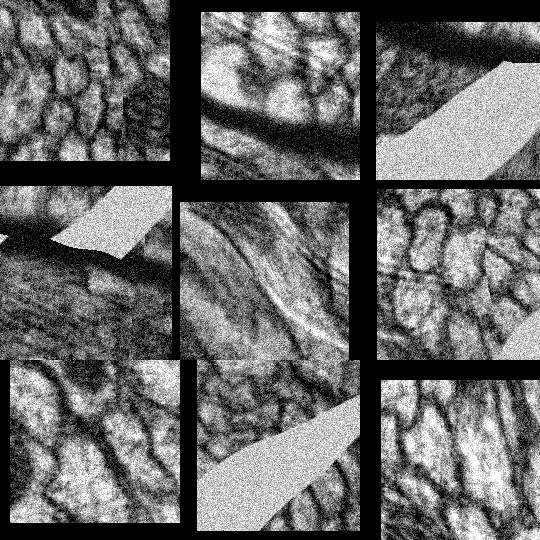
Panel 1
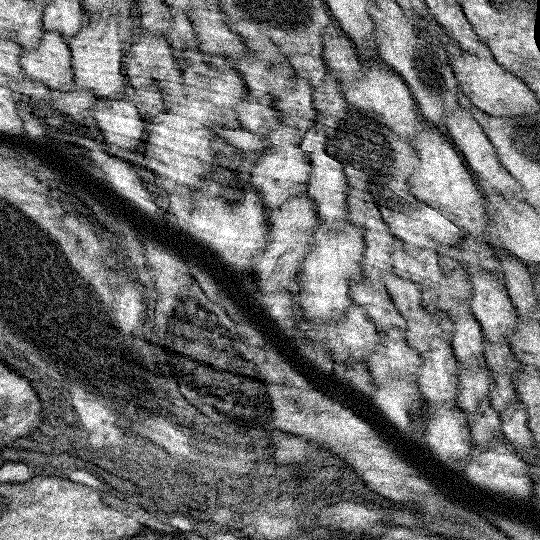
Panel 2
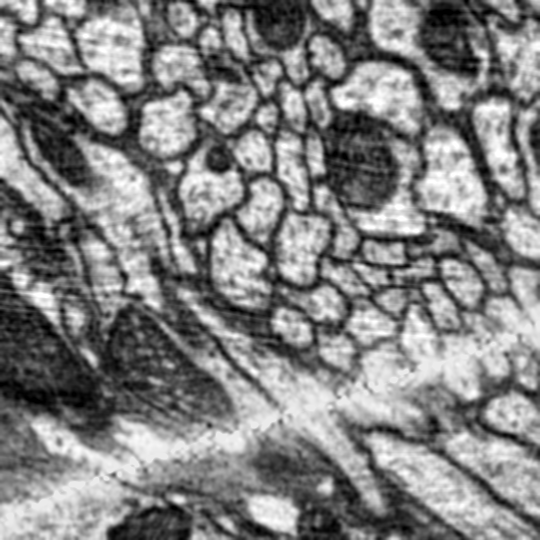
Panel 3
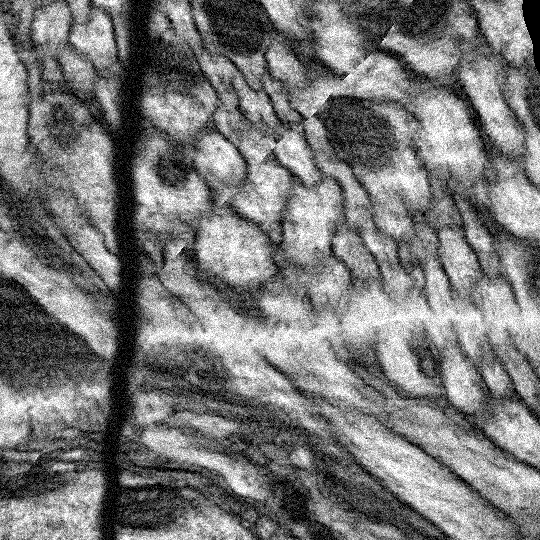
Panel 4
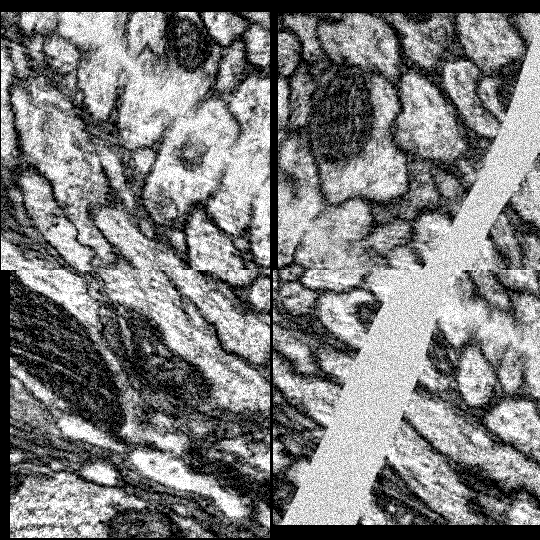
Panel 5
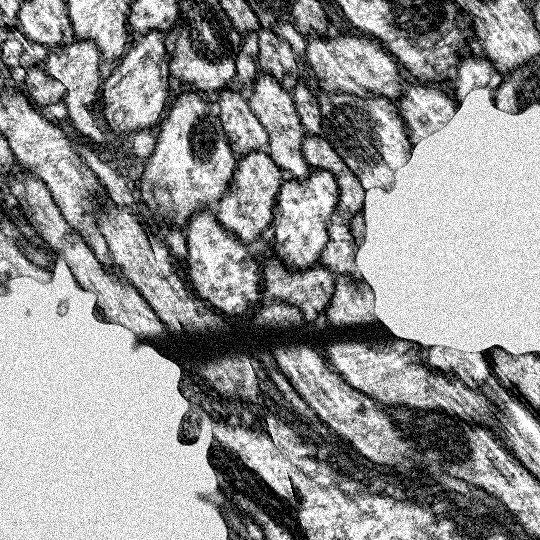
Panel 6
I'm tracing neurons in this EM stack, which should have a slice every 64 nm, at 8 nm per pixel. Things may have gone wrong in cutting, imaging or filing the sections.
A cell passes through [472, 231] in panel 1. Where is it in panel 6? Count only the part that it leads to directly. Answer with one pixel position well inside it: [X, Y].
[304, 210]

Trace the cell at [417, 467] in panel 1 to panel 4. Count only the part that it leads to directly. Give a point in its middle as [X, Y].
[96, 41]

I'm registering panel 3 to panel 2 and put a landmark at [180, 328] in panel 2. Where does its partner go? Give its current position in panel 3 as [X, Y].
[124, 338]

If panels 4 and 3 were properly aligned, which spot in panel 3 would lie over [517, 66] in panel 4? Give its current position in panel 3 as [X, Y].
[524, 96]

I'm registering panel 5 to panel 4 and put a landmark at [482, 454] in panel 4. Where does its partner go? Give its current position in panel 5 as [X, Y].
[481, 446]

